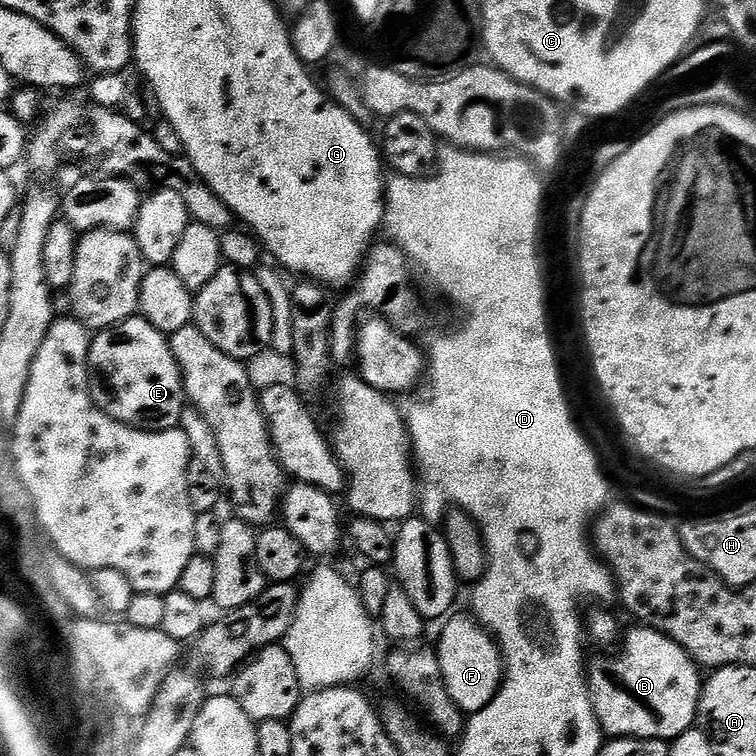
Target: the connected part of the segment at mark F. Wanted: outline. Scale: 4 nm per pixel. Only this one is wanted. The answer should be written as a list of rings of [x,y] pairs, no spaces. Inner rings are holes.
[[[453,615],[447,621],[449,624],[441,630],[440,648],[435,649],[436,656],[440,660],[440,673],[450,698],[460,707],[461,712],[465,714],[481,712],[500,690],[504,679],[504,658],[495,640],[492,639],[492,634],[475,619],[467,615],[455,616]]]

